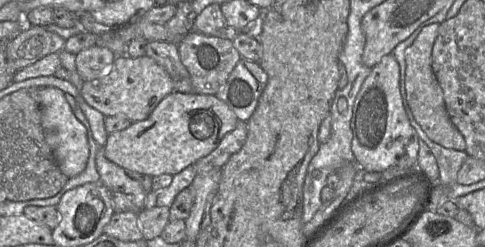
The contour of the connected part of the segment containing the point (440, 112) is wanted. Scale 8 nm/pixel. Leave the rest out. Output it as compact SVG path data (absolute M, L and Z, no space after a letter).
M434 23L426 26L413 44L405 50L407 101L416 121L432 141L448 149L465 151L465 139L449 117L443 90L432 69L432 49L438 35L439 25Z

